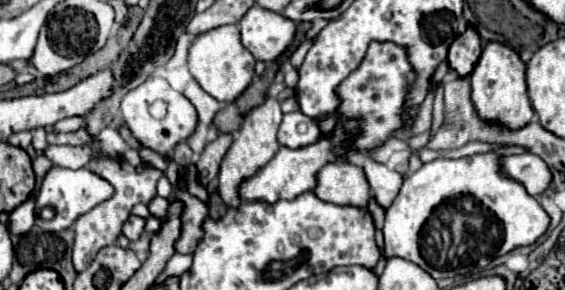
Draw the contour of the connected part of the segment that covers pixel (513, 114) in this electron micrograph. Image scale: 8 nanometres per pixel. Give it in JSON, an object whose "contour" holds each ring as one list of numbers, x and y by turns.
{"contour":[[487,45,479,63,469,75,469,83,471,101,481,121,499,123,507,129,521,129,533,119,525,85,525,63,519,61,519,55,513,49,507,49,505,45]]}

